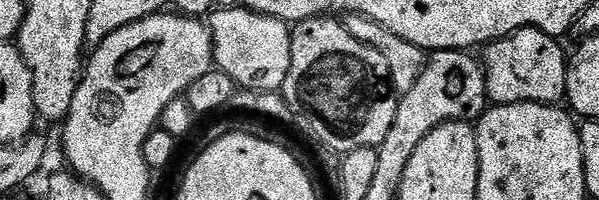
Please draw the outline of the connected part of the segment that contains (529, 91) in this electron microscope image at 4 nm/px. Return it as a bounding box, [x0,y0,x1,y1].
[481,26,569,106]

